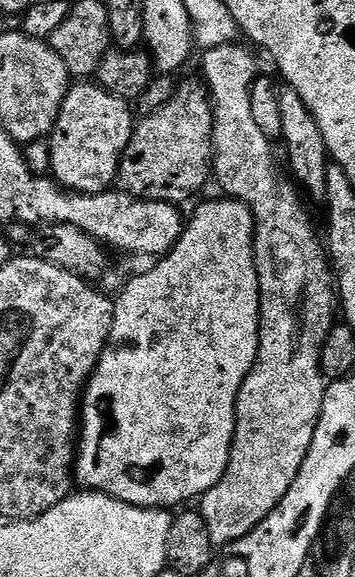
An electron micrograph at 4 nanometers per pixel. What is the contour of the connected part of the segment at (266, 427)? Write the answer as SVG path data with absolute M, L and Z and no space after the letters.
M240 44L214 47L203 50L202 53L202 80L208 87L208 96L212 98L214 119L214 181L228 192L225 194L231 200L242 202L252 212L256 224L256 278L260 284L260 346L254 367L250 375L246 375L238 391L236 430L230 459L222 479L218 479L218 483L210 487L210 491L206 491L198 501L198 512L210 531L213 546L216 547L234 543L242 539L242 535L254 531L254 527L258 527L258 523L262 523L262 519L266 519L266 515L270 515L270 511L274 511L274 507L282 503L282 495L290 491L290 483L294 483L302 467L302 459L306 459L306 451L310 451L314 427L318 427L318 419L322 415L326 378L320 370L320 356L326 343L326 335L334 324L334 274L330 258L321 238L320 241L316 238L316 229L300 202L301 194L297 186L287 176L284 178L276 166L276 157L272 154L273 142L266 135L262 135L262 130L254 120L250 108L250 91L258 76L255 57L257 54L247 44Z

